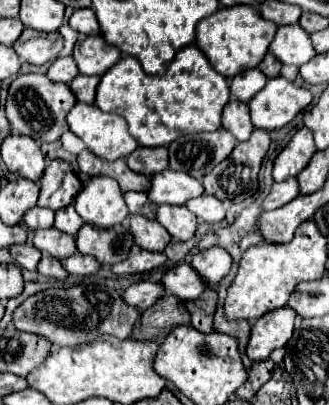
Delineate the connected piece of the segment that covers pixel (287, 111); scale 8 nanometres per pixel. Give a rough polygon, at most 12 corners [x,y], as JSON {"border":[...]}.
{"border":[[285,77],[269,79],[247,105],[253,125],[273,131],[313,97]]}

